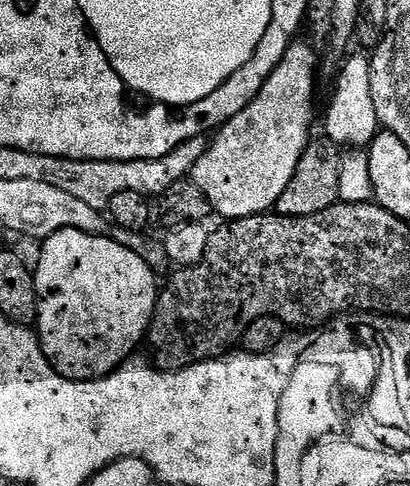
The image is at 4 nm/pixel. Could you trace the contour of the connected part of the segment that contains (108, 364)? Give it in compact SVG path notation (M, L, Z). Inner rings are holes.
M63 229L62 232L54 233L43 241L38 264L35 263L34 273L36 276L36 321L35 329L38 331L40 346L44 350L45 356L50 360L50 364L63 378L73 378L76 382L91 382L93 378L105 377L123 367L129 361L132 349L139 342L145 341L148 325L153 322L156 316L156 304L158 301L158 285L156 286L157 271L151 270L130 248L118 244L104 234L87 234L78 229Z

